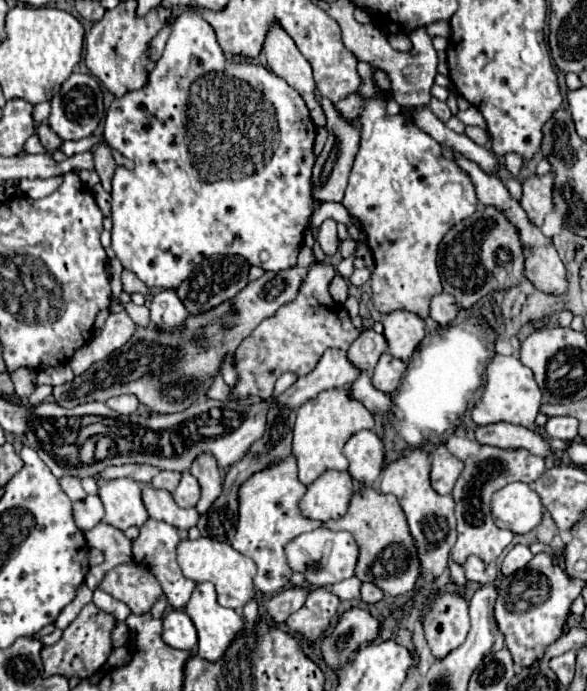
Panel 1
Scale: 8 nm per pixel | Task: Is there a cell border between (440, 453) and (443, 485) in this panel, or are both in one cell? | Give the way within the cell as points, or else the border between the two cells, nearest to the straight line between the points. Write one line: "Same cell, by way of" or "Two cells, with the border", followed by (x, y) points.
Same cell, by way of (444, 487)

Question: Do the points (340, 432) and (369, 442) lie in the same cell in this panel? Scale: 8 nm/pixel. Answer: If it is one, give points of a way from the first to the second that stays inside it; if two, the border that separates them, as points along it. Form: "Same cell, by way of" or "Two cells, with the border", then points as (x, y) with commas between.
Two cells, with the border (347, 470), (349, 462), (343, 453), (345, 443), (359, 431), (372, 430)

